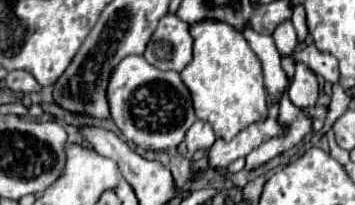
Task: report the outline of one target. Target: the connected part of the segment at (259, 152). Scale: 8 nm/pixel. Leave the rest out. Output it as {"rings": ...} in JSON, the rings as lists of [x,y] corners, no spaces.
{"rings":[[[288,88],[283,93],[281,102],[279,102],[279,124],[281,124],[281,128],[285,128],[285,132],[281,136],[273,136],[273,140],[267,140],[265,144],[261,144],[261,146],[255,148],[247,156],[247,164],[245,164],[247,170],[257,168],[257,166],[265,164],[267,160],[271,160],[273,156],[291,150],[307,134],[311,134],[313,118],[309,114],[305,114],[301,108],[297,108],[297,106],[291,104]]]}

